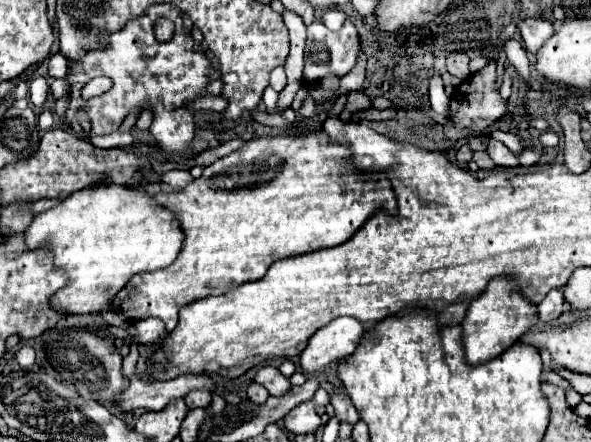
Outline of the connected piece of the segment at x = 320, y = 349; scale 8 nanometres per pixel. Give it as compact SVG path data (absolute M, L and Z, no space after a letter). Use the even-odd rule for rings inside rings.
M340 316L322 326L308 342L300 356L304 372L318 372L334 360L346 360L358 348L364 336L364 326L356 318Z

